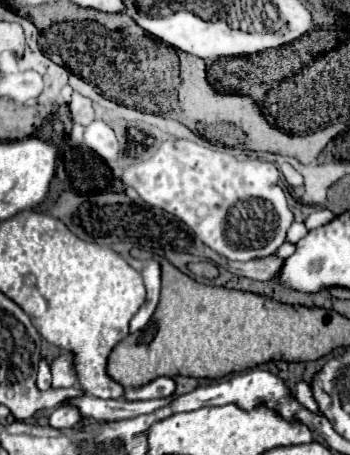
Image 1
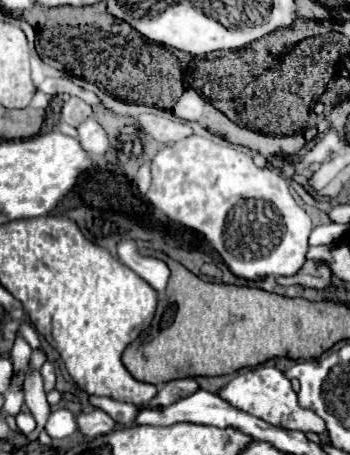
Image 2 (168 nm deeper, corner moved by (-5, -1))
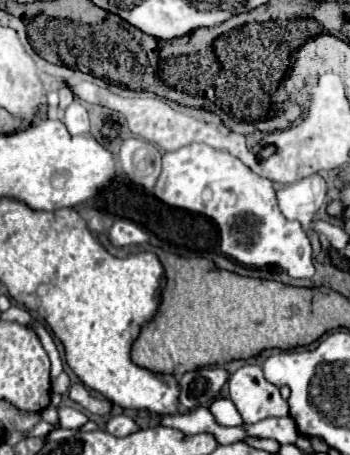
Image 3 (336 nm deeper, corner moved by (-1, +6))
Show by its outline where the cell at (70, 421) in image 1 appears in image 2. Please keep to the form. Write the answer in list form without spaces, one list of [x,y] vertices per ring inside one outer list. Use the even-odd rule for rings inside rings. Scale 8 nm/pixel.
[[[93,410],[93,412],[81,412],[77,414],[77,430],[83,432],[85,436],[103,436],[107,432],[113,430],[115,422],[111,420],[109,414],[105,414],[103,410]]]

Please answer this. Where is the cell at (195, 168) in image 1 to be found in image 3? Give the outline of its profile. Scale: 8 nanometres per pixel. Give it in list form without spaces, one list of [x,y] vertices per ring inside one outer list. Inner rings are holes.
[[[189,145],[187,149],[179,149],[175,153],[163,155],[163,171],[155,185],[155,197],[163,203],[187,211],[195,211],[211,217],[221,229],[221,251],[247,267],[265,267],[279,265],[291,277],[313,277],[315,267],[311,261],[311,243],[303,229],[299,229],[299,221],[287,221],[279,209],[275,209],[275,185],[263,177],[255,177],[237,157],[229,153],[207,149],[207,145]]]

